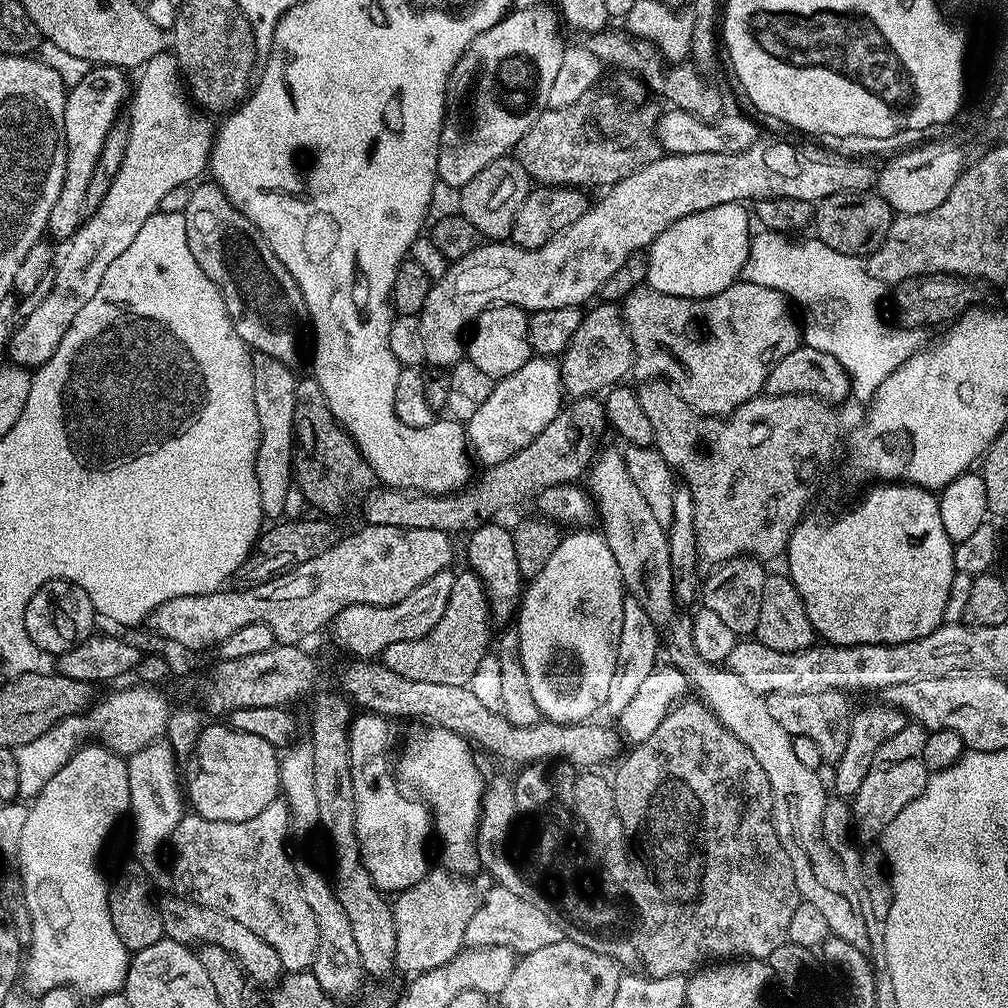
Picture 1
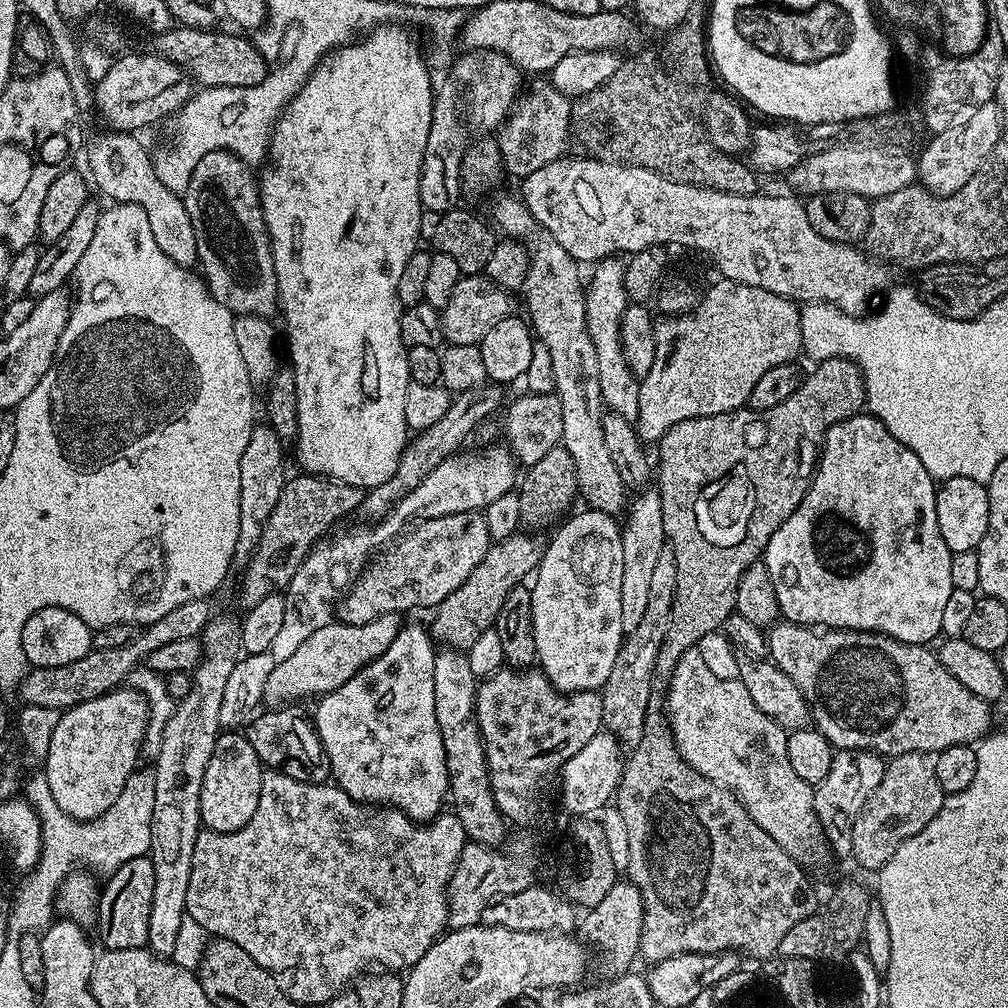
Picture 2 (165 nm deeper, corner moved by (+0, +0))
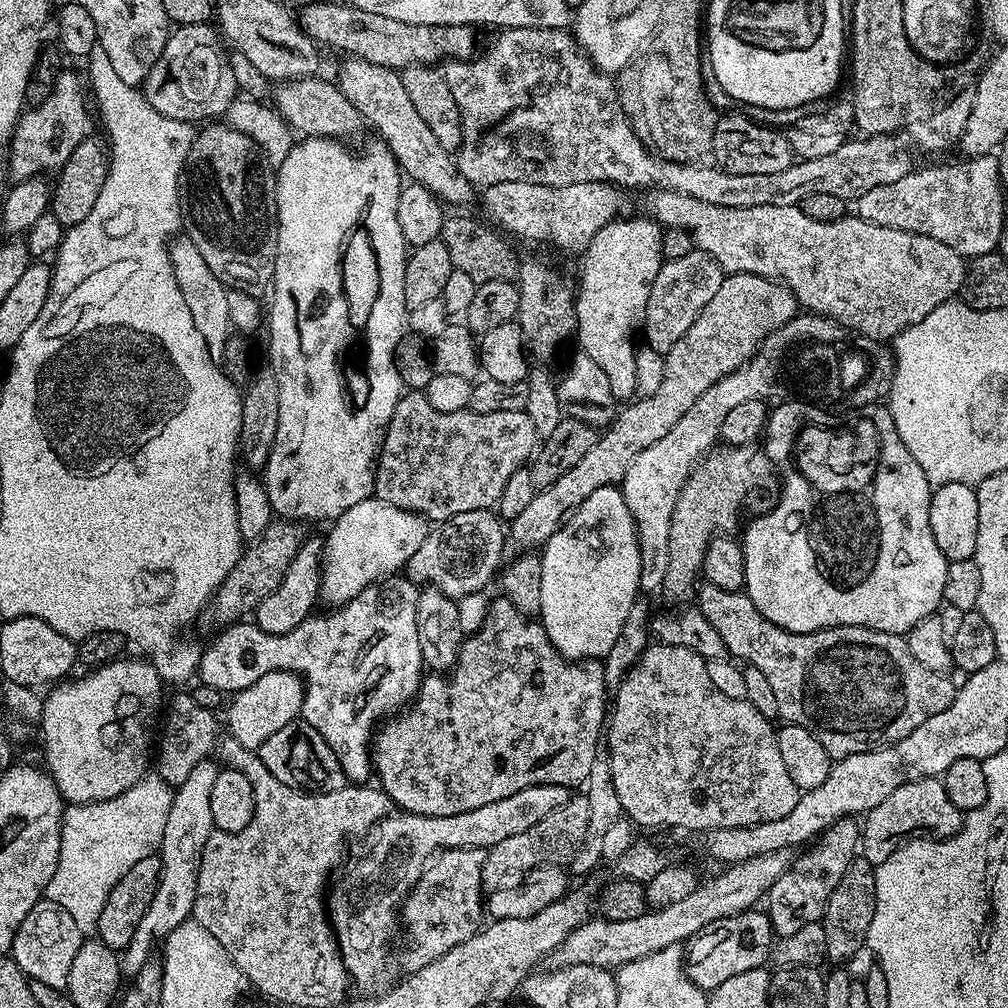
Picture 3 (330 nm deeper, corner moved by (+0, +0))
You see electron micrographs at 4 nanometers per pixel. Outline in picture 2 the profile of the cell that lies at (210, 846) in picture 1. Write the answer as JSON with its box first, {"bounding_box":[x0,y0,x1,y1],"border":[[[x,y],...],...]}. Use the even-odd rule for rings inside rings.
{"bounding_box":[186,770,469,1006],"border":[[[268,770],[260,777],[258,810],[254,818],[246,822],[246,826],[242,826],[237,832],[202,830],[198,834],[198,842],[194,846],[194,866],[190,870],[190,886],[186,889],[187,913],[201,924],[206,933],[242,946],[250,954],[250,958],[254,958],[267,972],[280,978],[288,976],[286,991],[291,1000],[297,1000],[302,1006],[323,1006],[327,1000],[345,991],[361,973],[371,969],[368,968],[371,964],[381,964],[384,967],[381,969],[384,970],[413,968],[418,958],[422,958],[422,954],[430,950],[432,943],[444,935],[448,928],[448,883],[467,843],[469,839],[466,830],[451,811],[441,811],[433,820],[417,823],[396,808],[365,806],[361,801],[350,798],[350,794],[343,792],[335,783],[307,784],[281,772]]]}

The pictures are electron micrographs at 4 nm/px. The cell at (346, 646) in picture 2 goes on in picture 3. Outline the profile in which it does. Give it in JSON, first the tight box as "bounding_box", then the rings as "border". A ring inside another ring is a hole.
{"bounding_box":[226,672,304,749],"border":[[[271,672],[270,674],[262,674],[262,678],[258,678],[258,682],[254,682],[240,692],[235,693],[231,697],[232,702],[230,700],[227,703],[228,728],[226,724],[226,732],[229,732],[240,743],[239,747],[241,749],[260,749],[262,742],[266,742],[266,738],[270,738],[270,734],[274,734],[277,730],[282,730],[282,726],[286,726],[286,722],[295,720],[300,716],[300,707],[304,701],[304,685],[304,681],[295,672]]]}

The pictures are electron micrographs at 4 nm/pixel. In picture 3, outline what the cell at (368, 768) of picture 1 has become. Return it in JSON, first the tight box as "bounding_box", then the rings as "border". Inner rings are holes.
{"bounding_box":[198,574,426,782],"border":[[[393,574],[378,580],[374,584],[366,586],[364,590],[358,593],[354,598],[350,598],[350,602],[333,607],[331,610],[324,610],[319,614],[307,616],[298,626],[294,626],[294,630],[290,630],[286,634],[266,634],[266,630],[262,630],[254,622],[232,622],[227,625],[225,632],[220,632],[212,641],[209,642],[200,654],[200,666],[198,669],[199,683],[206,686],[214,686],[219,692],[225,694],[235,694],[243,690],[246,686],[250,686],[254,682],[258,682],[258,678],[262,678],[262,674],[270,674],[271,672],[295,672],[301,680],[304,681],[304,701],[300,707],[300,716],[310,726],[314,726],[314,730],[318,730],[318,734],[322,734],[322,738],[326,738],[326,746],[330,746],[330,750],[334,750],[334,754],[338,758],[338,762],[342,766],[345,777],[352,782],[364,782],[369,775],[373,775],[372,754],[370,745],[374,739],[374,733],[378,725],[385,718],[391,717],[393,714],[401,711],[415,697],[416,691],[420,686],[420,681],[425,675],[426,667],[424,664],[422,649],[418,644],[418,628],[415,626],[415,614],[417,613],[418,598],[421,589],[417,587],[413,581],[409,580],[407,575]]]}

